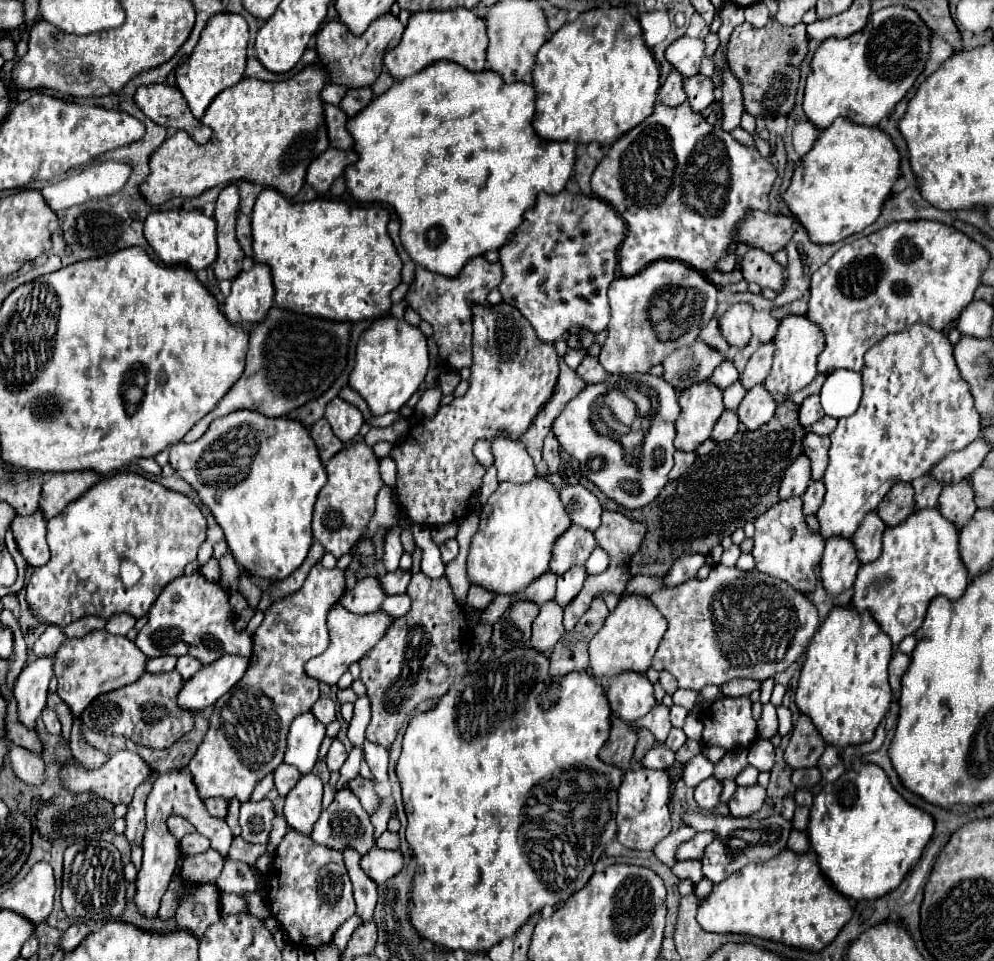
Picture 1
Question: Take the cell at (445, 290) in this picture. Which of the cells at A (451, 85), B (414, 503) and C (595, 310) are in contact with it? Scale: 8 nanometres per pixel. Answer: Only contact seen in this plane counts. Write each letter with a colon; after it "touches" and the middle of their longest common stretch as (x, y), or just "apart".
A: touches (445, 274)
B: touches (472, 329)
C: touches (502, 273)

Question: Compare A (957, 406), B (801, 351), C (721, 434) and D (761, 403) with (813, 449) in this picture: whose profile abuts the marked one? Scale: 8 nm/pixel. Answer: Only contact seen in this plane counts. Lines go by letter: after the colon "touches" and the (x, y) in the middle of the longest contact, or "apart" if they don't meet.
A: touches (827, 458)
B: apart
C: apart
D: apart

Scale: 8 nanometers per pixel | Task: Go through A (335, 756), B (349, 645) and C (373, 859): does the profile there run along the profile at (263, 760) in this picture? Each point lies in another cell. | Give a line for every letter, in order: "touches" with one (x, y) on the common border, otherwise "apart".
A: apart
B: touches (324, 651)
C: apart

